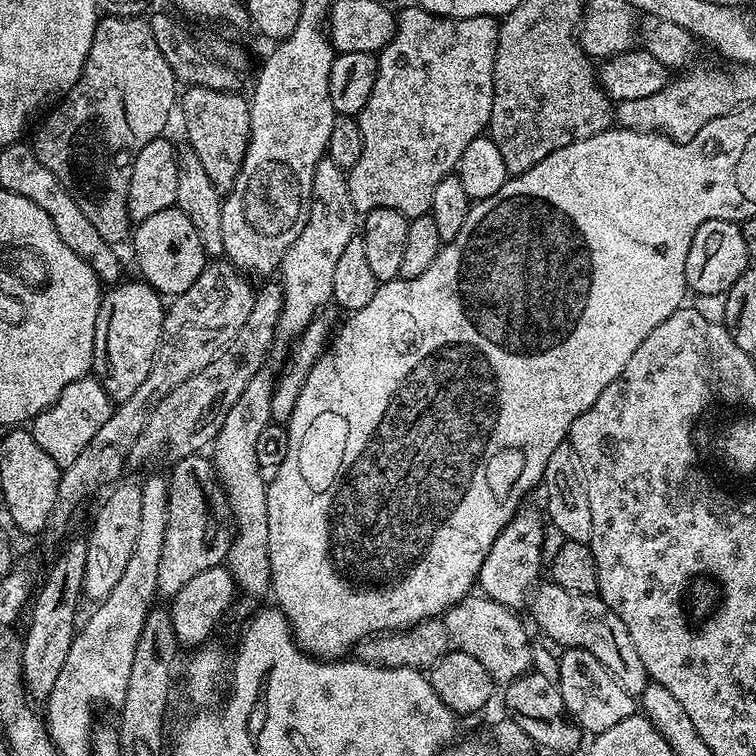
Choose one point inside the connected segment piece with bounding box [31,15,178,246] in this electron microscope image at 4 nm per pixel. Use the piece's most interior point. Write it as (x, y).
(122, 99)

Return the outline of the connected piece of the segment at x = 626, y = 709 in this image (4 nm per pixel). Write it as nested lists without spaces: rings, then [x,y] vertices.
[[[565,648],[559,654],[561,656],[558,683],[564,711],[585,733],[595,734],[610,730],[610,726],[622,722],[622,718],[637,715],[637,701],[630,694],[626,694],[626,690],[622,690],[618,682],[614,682],[606,666],[602,666],[602,662],[598,662],[598,658],[590,654],[590,650]]]

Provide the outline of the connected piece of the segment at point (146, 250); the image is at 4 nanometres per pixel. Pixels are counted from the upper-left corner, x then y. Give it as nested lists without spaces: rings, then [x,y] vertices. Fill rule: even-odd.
[[[173,206],[166,210],[158,210],[158,214],[150,214],[150,218],[139,221],[130,236],[132,252],[136,255],[136,264],[140,267],[139,275],[144,283],[164,298],[180,296],[202,274],[206,267],[206,257],[202,238],[198,238],[198,230],[190,223],[190,218]]]

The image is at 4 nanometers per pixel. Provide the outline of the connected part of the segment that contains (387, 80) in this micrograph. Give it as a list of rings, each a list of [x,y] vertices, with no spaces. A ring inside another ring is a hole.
[[[413,6],[413,8],[399,9],[396,17],[396,33],[386,47],[378,53],[376,61],[376,77],[374,78],[374,90],[370,90],[370,98],[358,117],[362,130],[362,158],[354,162],[352,168],[347,169],[348,189],[350,190],[350,202],[354,202],[357,213],[363,214],[370,210],[385,208],[386,210],[398,210],[403,216],[426,216],[431,213],[434,202],[434,190],[442,178],[453,175],[454,169],[462,158],[462,150],[474,142],[474,138],[485,135],[490,114],[494,106],[494,58],[498,50],[498,34],[500,26],[497,17],[475,16],[474,18],[454,18],[453,16],[435,16],[426,9]]]

